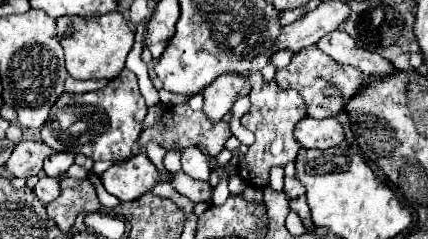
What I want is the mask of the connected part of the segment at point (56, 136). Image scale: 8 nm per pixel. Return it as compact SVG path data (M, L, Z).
M127 68L109 82L107 88L85 94L63 92L47 122L41 128L41 140L55 152L85 154L91 160L125 160L131 156L131 144L141 134L141 124L147 114L145 100L137 86L137 76Z

